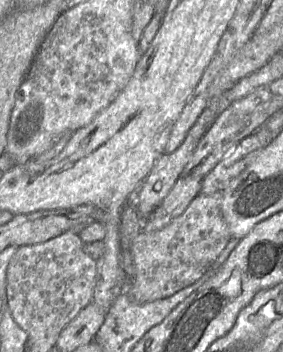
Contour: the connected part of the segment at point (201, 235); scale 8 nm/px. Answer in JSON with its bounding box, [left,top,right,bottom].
[127,193,231,303]

